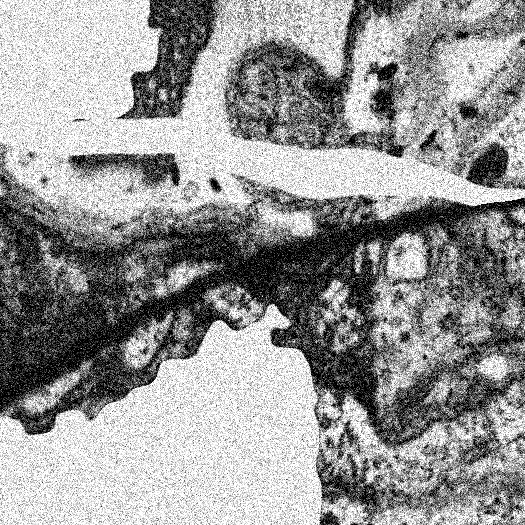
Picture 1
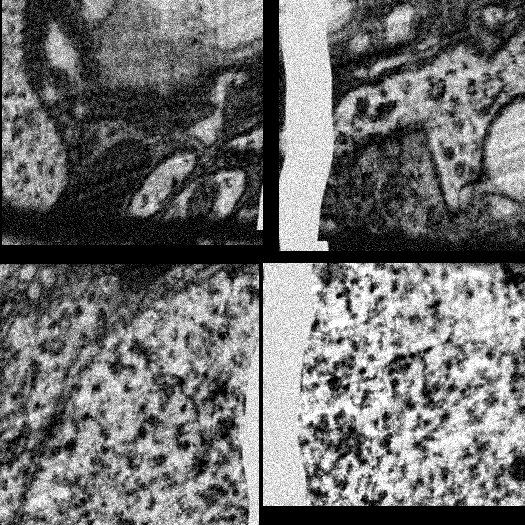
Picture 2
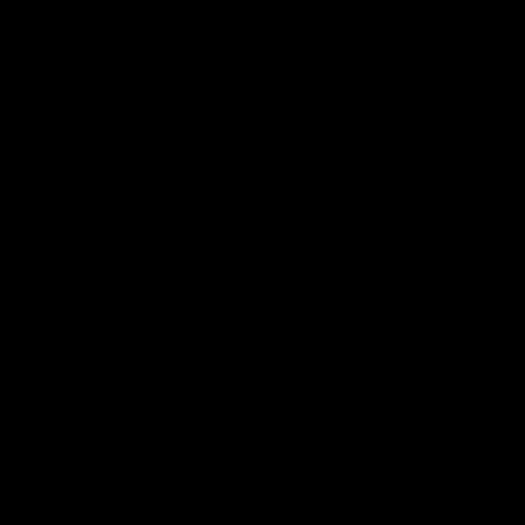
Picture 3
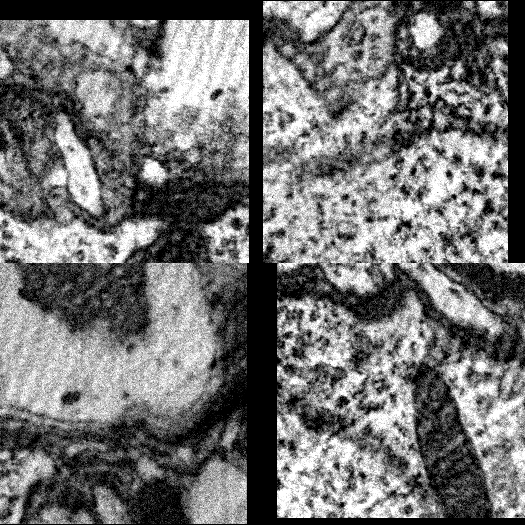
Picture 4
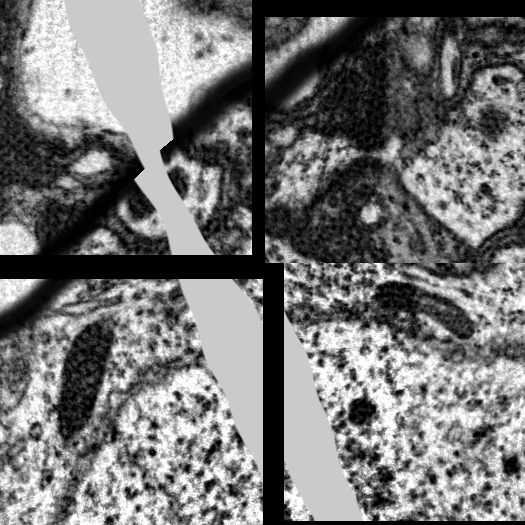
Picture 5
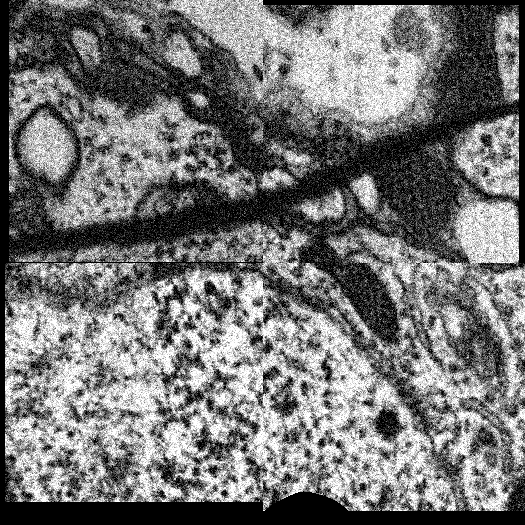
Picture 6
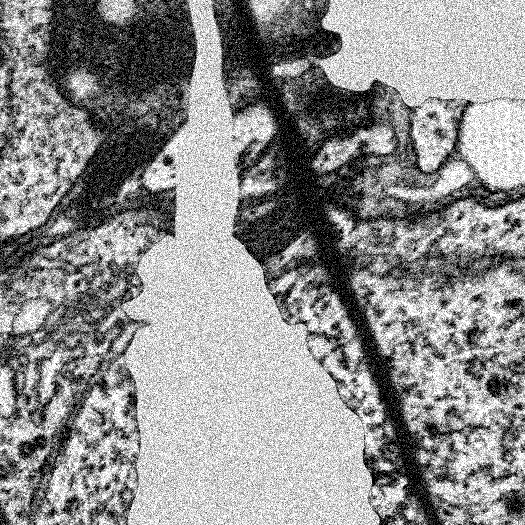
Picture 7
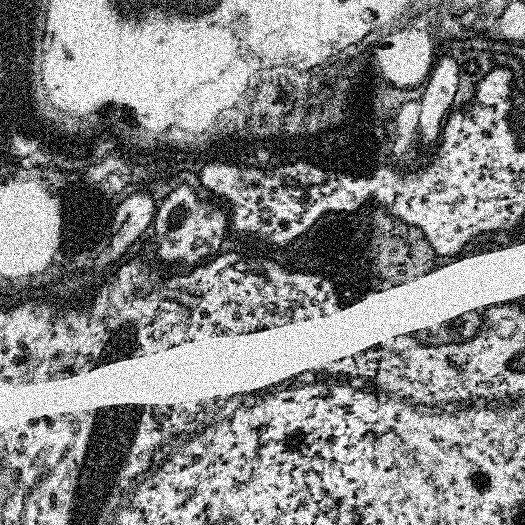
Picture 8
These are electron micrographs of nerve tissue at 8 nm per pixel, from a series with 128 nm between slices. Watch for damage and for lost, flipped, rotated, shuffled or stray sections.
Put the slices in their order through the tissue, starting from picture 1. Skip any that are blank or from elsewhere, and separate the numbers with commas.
1, 4, 8, 5, 6, 2, 7

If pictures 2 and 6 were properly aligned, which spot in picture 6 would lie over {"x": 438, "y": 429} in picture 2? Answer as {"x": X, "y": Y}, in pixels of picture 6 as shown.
{"x": 115, "y": 426}

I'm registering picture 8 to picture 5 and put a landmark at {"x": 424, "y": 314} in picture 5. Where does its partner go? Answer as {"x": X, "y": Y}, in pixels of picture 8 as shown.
{"x": 386, "y": 357}

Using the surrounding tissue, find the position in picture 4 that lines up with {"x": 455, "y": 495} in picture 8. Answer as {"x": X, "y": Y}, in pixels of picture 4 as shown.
{"x": 315, "y": 230}

